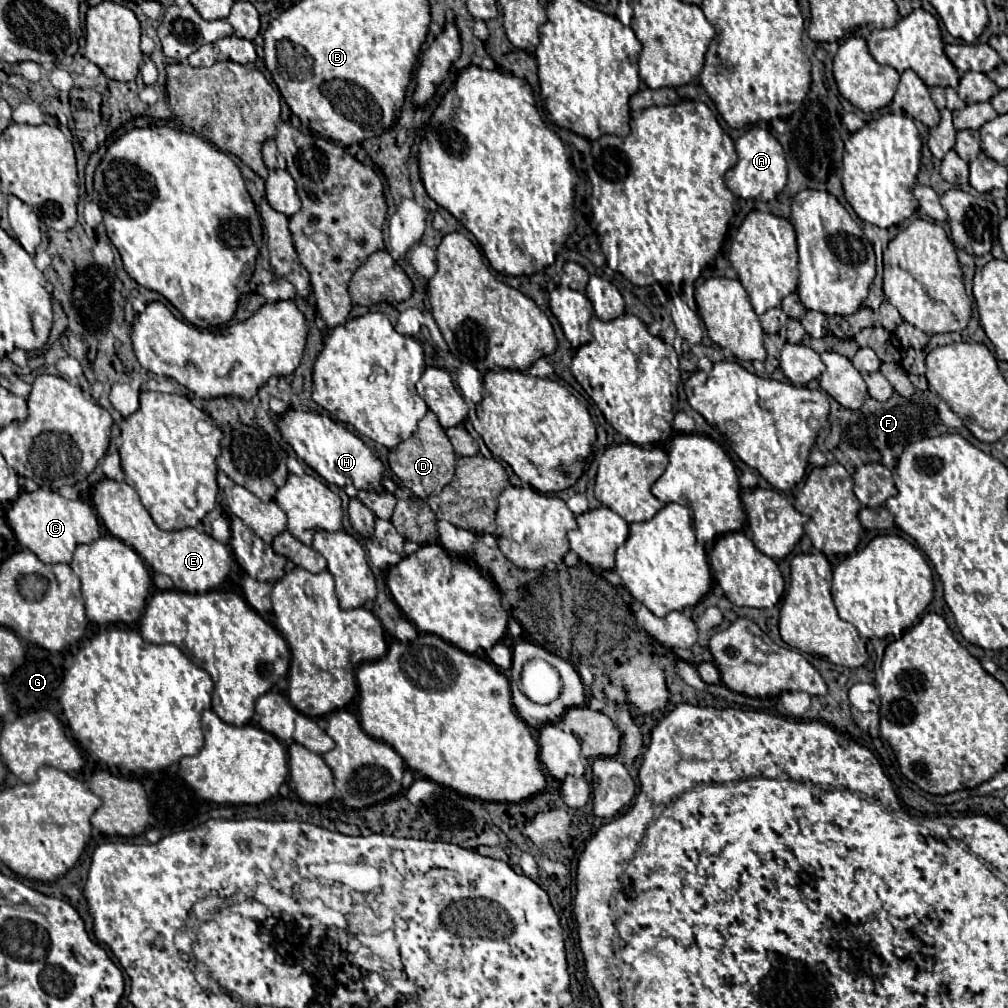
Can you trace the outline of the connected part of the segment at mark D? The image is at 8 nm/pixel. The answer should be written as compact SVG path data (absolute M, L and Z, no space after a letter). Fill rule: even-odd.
M428 411L424 419L418 421L416 433L402 441L398 447L394 447L388 455L388 463L394 475L420 499L426 499L430 495L438 495L454 477L454 465L456 465L456 453L452 443L448 441L442 425L438 423L438 417Z

